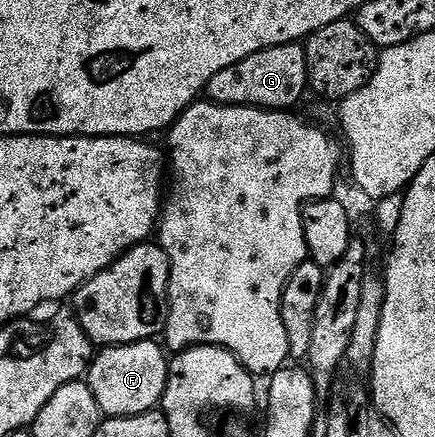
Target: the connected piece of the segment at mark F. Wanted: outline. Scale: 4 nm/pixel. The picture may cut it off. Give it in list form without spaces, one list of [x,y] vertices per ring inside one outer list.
[[[155,340],[101,348],[93,356],[86,374],[86,383],[101,414],[110,418],[133,417],[153,412],[164,399],[169,360],[165,346]]]

